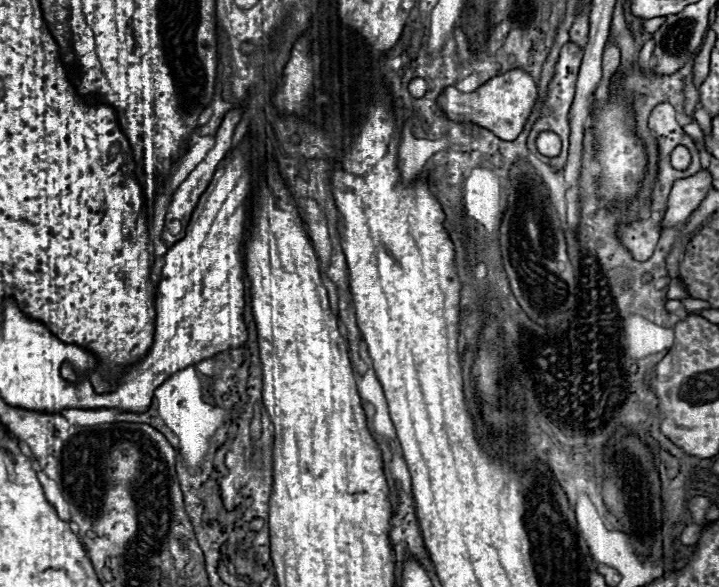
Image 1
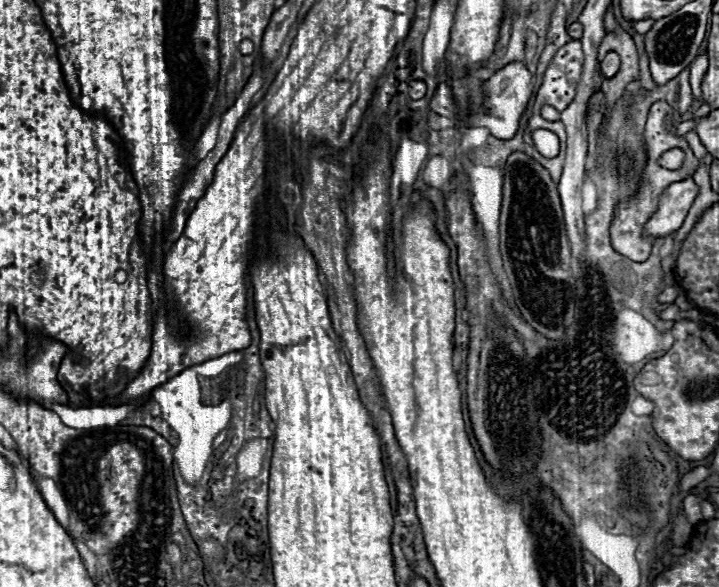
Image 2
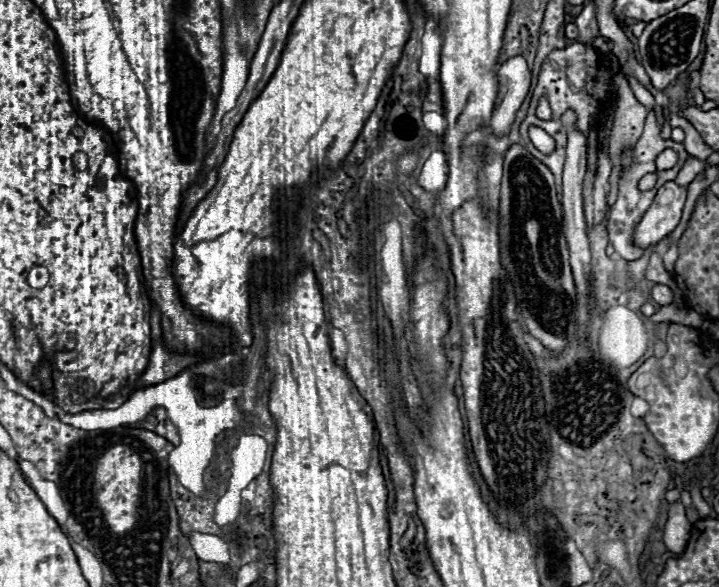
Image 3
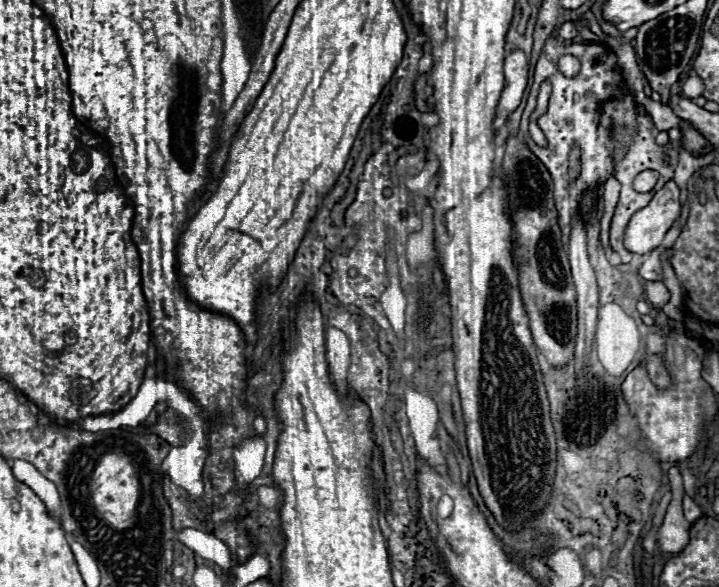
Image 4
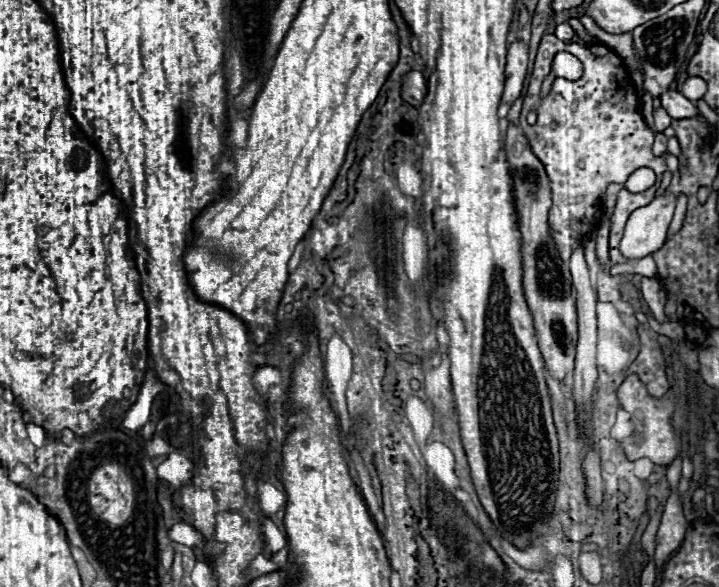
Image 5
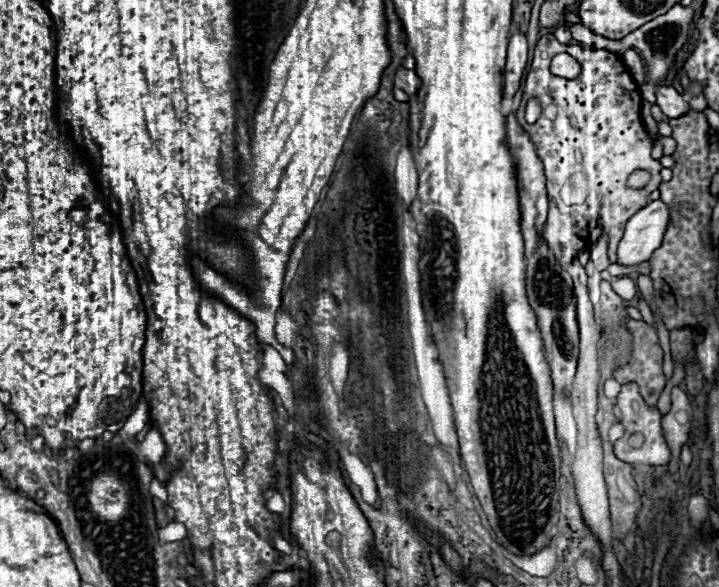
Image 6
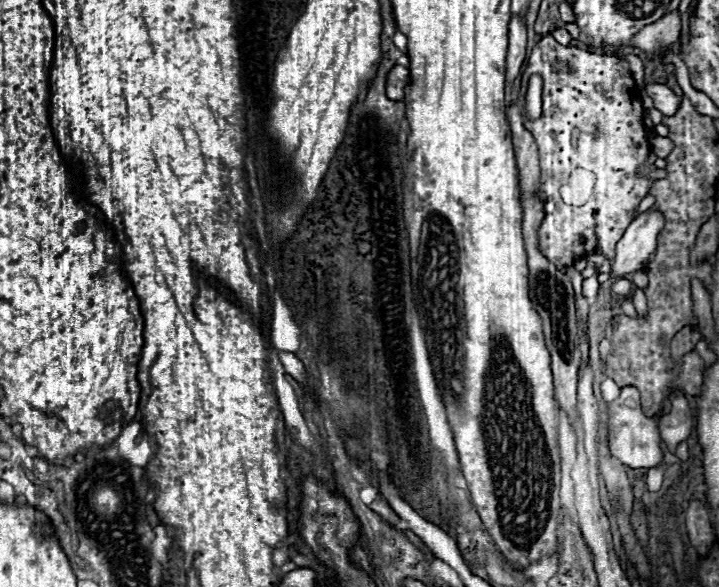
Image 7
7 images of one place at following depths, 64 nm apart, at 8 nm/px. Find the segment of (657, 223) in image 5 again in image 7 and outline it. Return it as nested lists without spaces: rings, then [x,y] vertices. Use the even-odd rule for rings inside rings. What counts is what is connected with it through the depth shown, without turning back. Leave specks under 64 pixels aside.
[[[650,208],[636,216],[618,240],[616,258],[612,262],[612,278],[622,278],[630,272],[642,270],[656,250],[658,234],[664,228],[664,214]]]

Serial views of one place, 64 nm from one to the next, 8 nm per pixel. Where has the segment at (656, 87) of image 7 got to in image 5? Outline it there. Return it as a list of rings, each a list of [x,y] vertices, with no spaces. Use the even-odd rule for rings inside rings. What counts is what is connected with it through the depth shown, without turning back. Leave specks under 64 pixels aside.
[[[670,90],[670,92],[662,94],[660,100],[662,100],[662,106],[668,110],[668,114],[670,114],[672,118],[676,118],[676,120],[680,120],[680,118],[698,118],[698,116],[702,116],[702,114],[698,112],[696,104],[690,102],[688,98],[684,98],[680,92]]]

